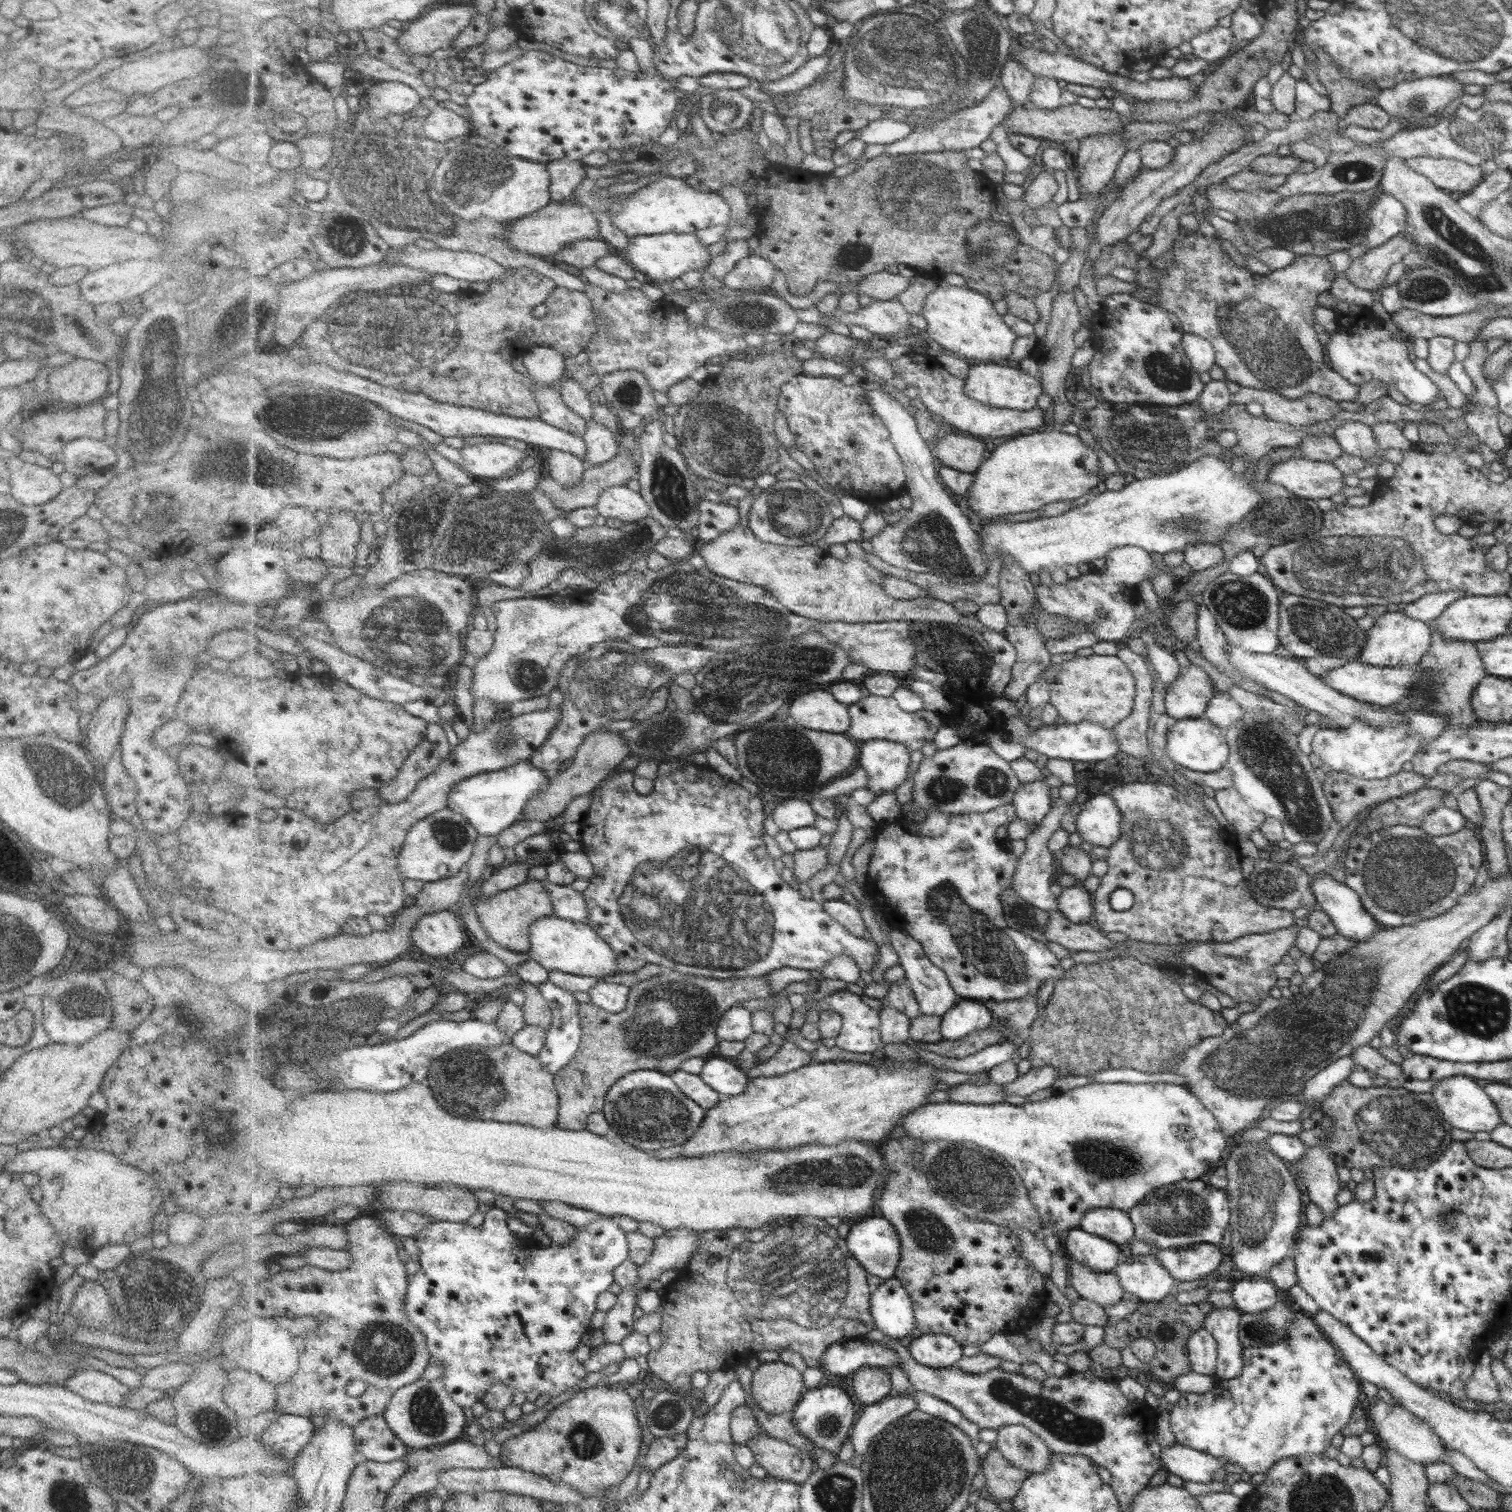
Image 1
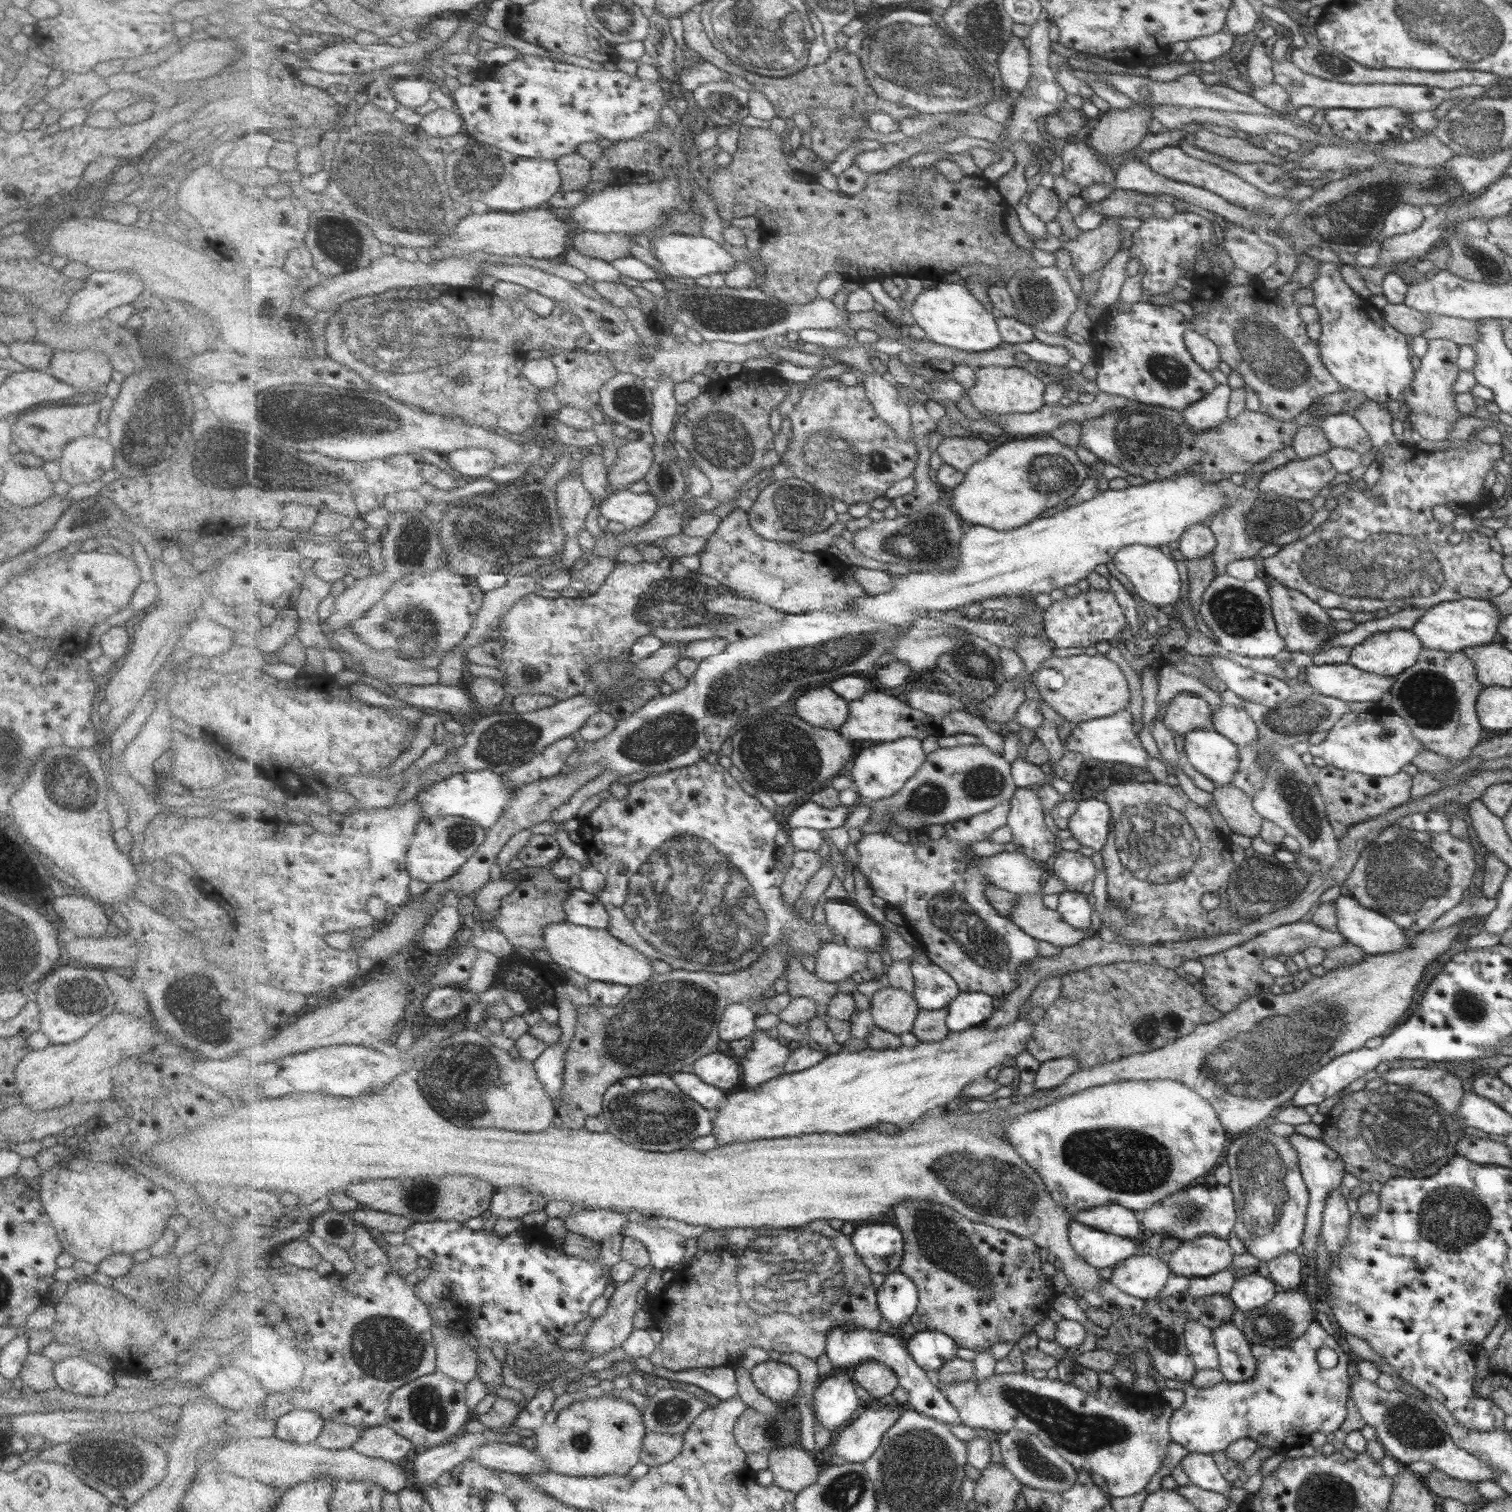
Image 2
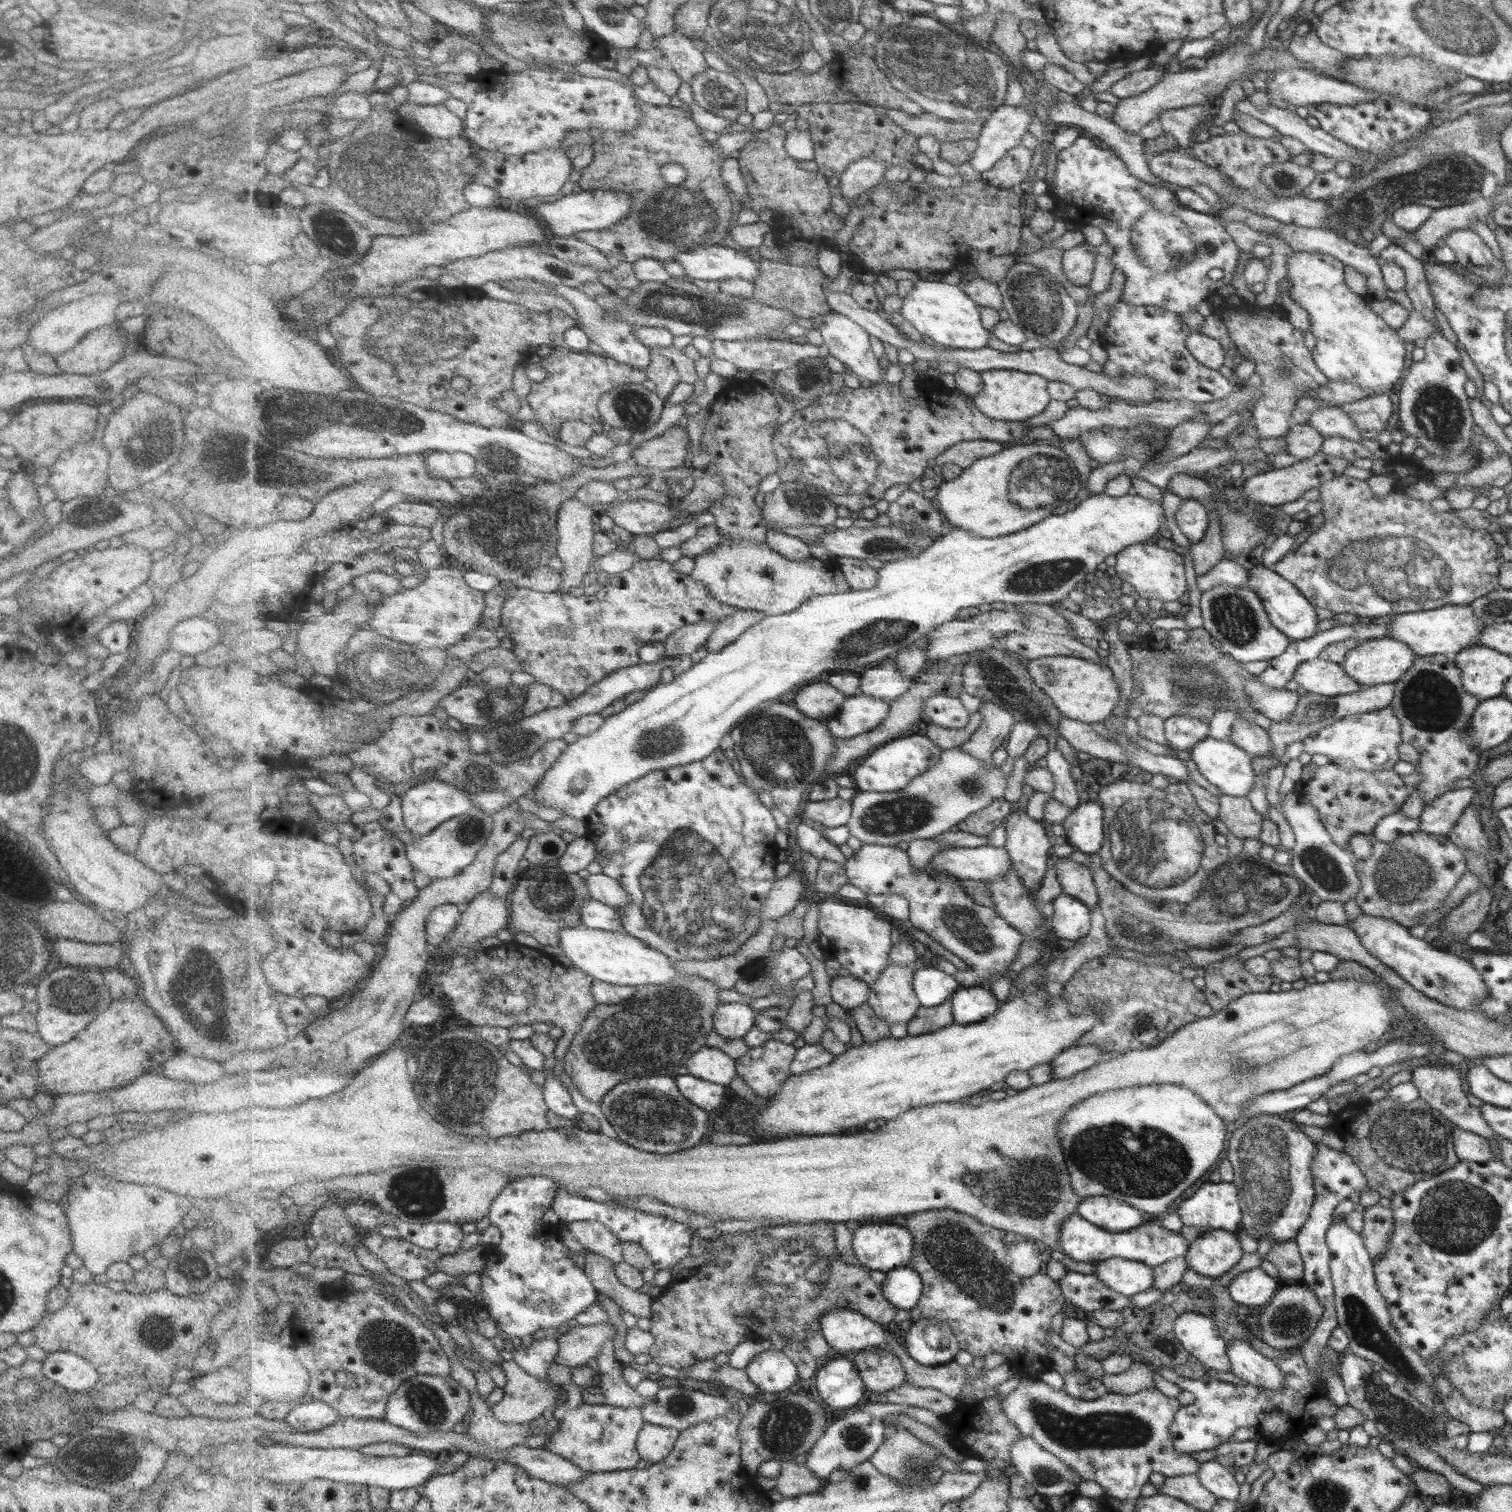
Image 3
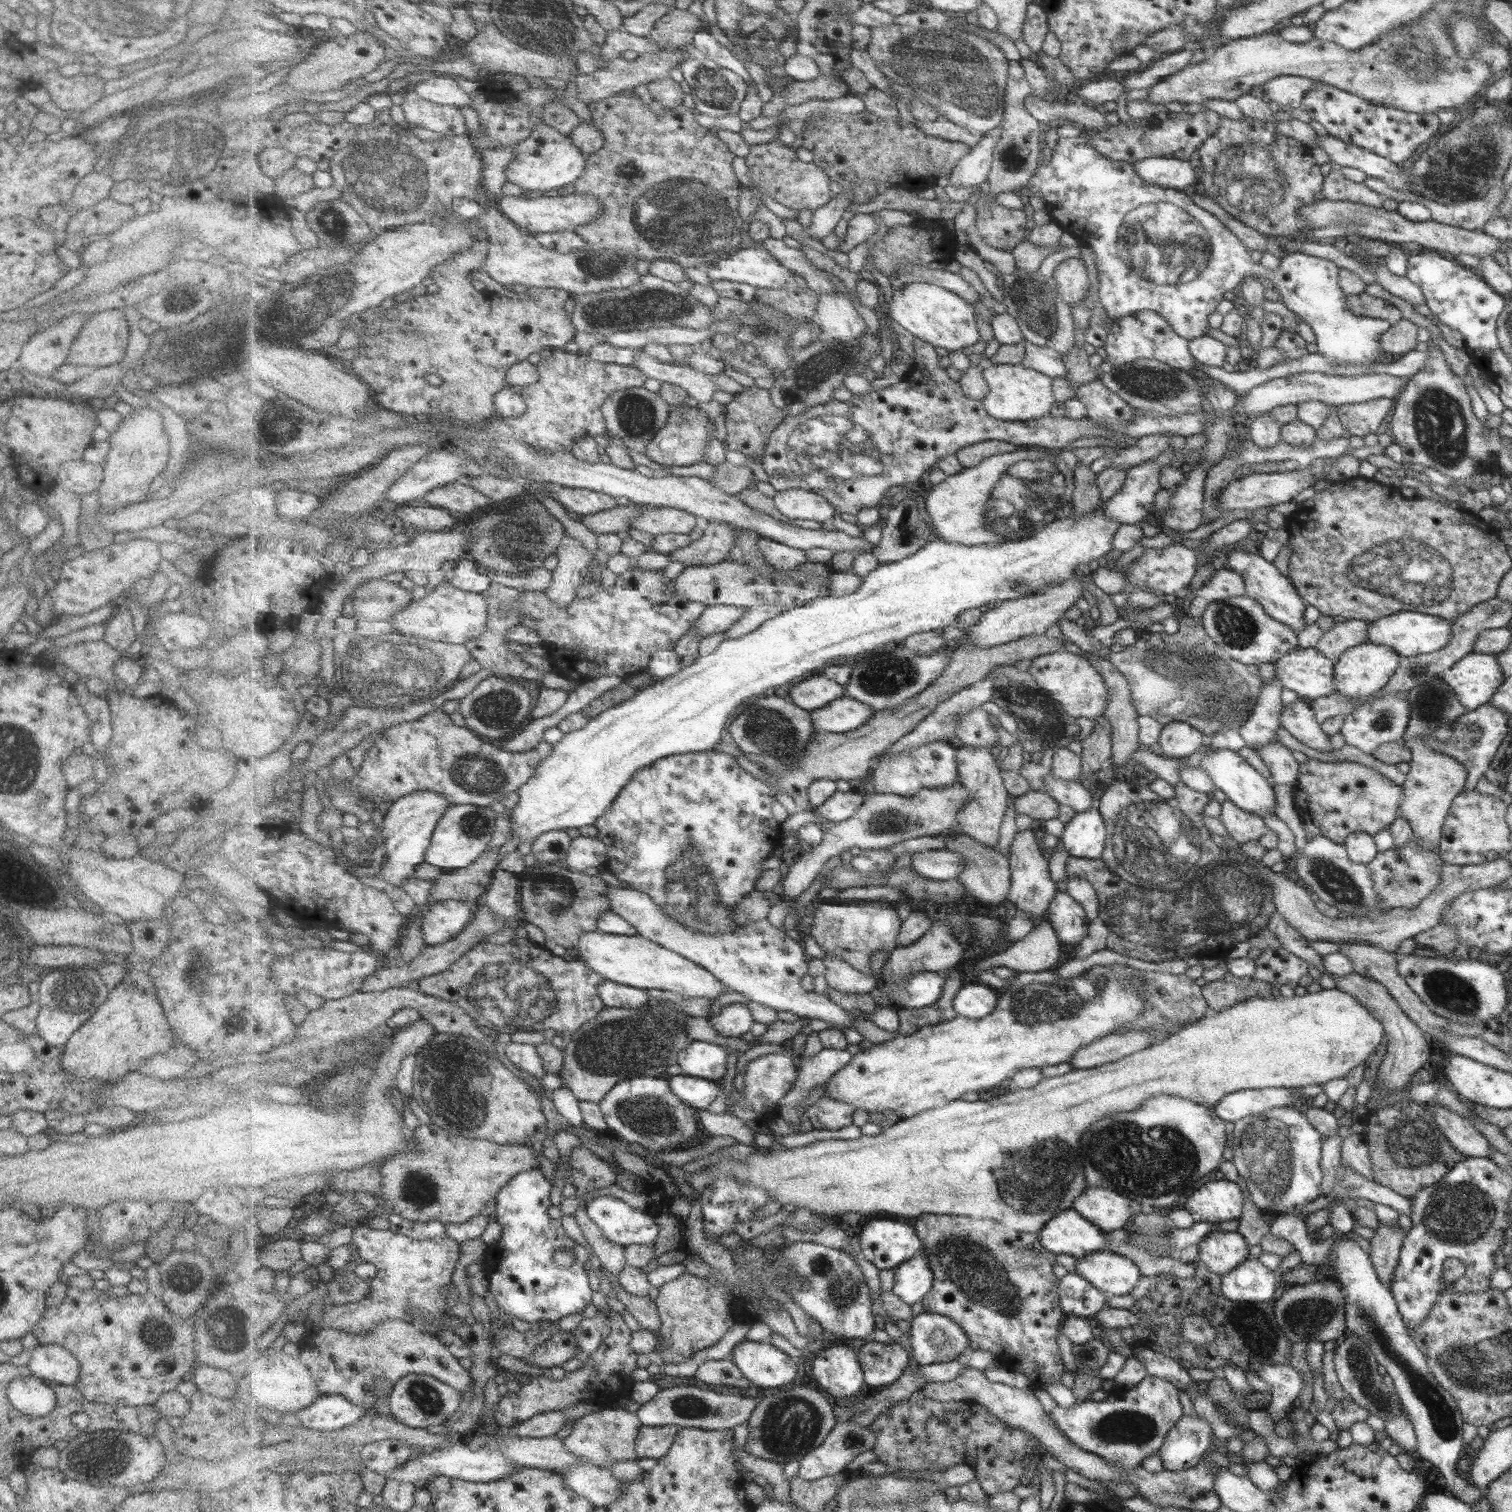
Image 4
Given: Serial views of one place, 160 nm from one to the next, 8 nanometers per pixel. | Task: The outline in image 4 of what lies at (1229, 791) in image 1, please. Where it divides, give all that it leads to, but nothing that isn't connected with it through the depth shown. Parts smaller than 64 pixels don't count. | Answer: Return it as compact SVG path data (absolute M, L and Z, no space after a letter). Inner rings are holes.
M1229 801L1222 802L1221 806L1219 819L1236 842L1258 841L1267 833L1269 827L1259 815L1242 810Z

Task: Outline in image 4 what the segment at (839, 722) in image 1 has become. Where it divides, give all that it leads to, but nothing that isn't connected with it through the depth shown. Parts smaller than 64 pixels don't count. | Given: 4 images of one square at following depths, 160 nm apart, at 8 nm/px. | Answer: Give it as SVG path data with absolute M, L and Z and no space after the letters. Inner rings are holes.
M824 674L824 676L816 676L816 678L794 686L792 698L798 706L812 713L815 710L826 708L835 700L846 697L846 689L846 686L842 686L835 679L830 680Z

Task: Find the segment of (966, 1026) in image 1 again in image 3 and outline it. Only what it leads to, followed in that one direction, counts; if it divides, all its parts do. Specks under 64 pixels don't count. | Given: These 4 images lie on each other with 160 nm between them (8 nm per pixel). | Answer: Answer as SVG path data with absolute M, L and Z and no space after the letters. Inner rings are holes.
M961 987L952 998L956 1022L976 1024L994 1017L1003 1002L990 987Z

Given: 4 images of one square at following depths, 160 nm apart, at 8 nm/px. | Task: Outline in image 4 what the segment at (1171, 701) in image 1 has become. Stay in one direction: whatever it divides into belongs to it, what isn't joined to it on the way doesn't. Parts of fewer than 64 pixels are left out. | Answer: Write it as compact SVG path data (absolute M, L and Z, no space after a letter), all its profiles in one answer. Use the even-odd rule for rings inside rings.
M1172 722L1163 726L1158 744L1165 757L1184 760L1194 754L1200 746L1207 744L1202 731L1184 722Z

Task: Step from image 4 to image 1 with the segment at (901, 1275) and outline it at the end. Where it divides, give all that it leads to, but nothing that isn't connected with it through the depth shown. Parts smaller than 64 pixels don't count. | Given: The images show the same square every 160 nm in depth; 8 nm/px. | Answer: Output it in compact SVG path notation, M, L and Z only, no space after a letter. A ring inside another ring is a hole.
M897 1278L886 1279L884 1284L875 1289L873 1294L872 1312L877 1328L882 1330L888 1339L901 1340L912 1335L917 1327L917 1312L912 1295L908 1293L904 1284Z

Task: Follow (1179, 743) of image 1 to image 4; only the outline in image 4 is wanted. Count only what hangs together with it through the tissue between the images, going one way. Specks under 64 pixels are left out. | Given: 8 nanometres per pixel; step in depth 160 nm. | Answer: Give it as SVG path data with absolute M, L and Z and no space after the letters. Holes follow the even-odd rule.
M1210 749L1204 754L1198 767L1206 771L1206 775L1212 779L1216 789L1222 791L1226 795L1227 801L1234 803L1235 806L1259 816L1266 812L1276 814L1275 808L1278 803L1273 788L1260 772L1257 772L1250 763L1246 762L1238 752Z

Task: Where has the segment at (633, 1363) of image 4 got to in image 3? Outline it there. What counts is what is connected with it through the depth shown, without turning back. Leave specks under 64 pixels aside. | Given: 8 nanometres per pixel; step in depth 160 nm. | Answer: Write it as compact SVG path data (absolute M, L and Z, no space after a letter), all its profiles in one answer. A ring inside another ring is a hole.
M515 1360L511 1362L504 1361L503 1370L508 1376L508 1380L503 1387L504 1396L498 1403L492 1405L494 1416L498 1420L505 1423L529 1423L542 1415L544 1416L550 1407L564 1402L566 1395L562 1386L555 1386L550 1380L544 1380L526 1372Z

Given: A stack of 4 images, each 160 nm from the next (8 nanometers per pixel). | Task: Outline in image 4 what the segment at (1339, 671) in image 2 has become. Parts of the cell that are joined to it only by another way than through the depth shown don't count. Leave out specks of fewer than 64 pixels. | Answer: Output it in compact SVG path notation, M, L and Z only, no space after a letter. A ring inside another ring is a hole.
M1297 647L1275 662L1275 676L1281 680L1283 688L1294 690L1303 700L1313 700L1335 692L1335 663L1320 654L1314 647Z

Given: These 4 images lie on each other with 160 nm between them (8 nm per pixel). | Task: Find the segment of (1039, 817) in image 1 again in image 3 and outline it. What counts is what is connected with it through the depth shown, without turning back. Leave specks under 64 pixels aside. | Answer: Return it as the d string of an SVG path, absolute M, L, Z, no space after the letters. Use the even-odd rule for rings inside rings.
M1028 807L1022 808L1013 812L1007 819L1006 830L1008 841L1005 847L1010 851L1016 865L1014 869L1019 873L1024 884L1039 890L1044 878L1046 878L1048 868L1050 869L1048 862L1052 858L1052 838L1050 838L1048 828L1044 826L1044 822L1032 818L1032 815L1028 814L1028 812Z

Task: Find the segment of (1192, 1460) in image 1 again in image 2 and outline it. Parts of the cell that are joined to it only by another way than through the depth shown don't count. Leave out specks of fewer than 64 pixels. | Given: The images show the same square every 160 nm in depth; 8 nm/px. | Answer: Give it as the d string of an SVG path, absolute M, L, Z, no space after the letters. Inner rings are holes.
M1189 1452L1180 1460L1179 1465L1191 1479L1192 1485L1230 1497L1232 1485L1224 1479L1224 1472L1217 1467L1212 1455Z

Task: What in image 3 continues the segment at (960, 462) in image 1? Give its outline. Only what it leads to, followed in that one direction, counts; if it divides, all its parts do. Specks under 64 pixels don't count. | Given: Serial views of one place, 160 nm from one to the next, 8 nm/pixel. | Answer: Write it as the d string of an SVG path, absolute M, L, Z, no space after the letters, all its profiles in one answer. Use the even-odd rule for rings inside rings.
M966 441L959 445L951 446L942 456L938 457L938 462L945 465L954 462L962 466L962 468L970 468L975 462L981 458L986 458L998 453L1004 449L1004 444L994 441Z

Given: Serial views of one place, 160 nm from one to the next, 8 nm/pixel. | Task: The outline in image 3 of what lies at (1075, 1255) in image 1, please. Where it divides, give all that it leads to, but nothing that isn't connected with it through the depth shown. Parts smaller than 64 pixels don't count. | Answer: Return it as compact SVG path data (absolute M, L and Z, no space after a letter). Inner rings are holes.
M1077 1213L1063 1223L1058 1246L1059 1251L1076 1262L1090 1262L1096 1265L1104 1260L1108 1261L1108 1259L1117 1257L1143 1262L1152 1268L1170 1260L1185 1257L1190 1248L1191 1243L1186 1241L1180 1232L1171 1232L1162 1226L1147 1223L1127 1232L1112 1233L1088 1222Z

